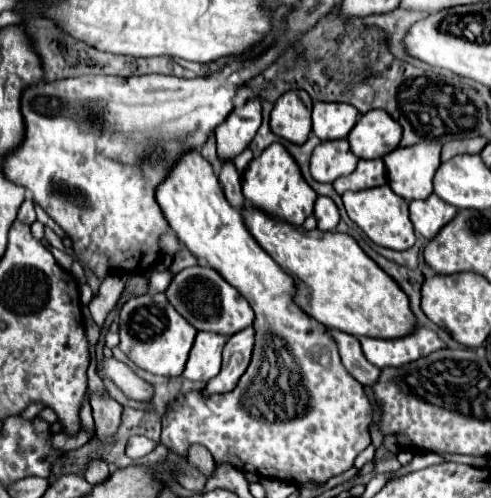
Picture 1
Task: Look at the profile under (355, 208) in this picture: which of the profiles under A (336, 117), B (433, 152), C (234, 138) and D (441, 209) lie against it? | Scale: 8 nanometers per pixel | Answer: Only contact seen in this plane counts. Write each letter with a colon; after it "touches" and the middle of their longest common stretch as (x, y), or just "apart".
A: apart
B: touches (396, 193)
C: apart
D: touches (410, 221)

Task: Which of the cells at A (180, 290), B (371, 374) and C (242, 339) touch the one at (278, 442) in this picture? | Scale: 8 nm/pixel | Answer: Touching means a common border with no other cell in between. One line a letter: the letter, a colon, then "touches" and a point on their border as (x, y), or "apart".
A: touches (234, 288)
B: touches (341, 360)
C: touches (241, 376)

